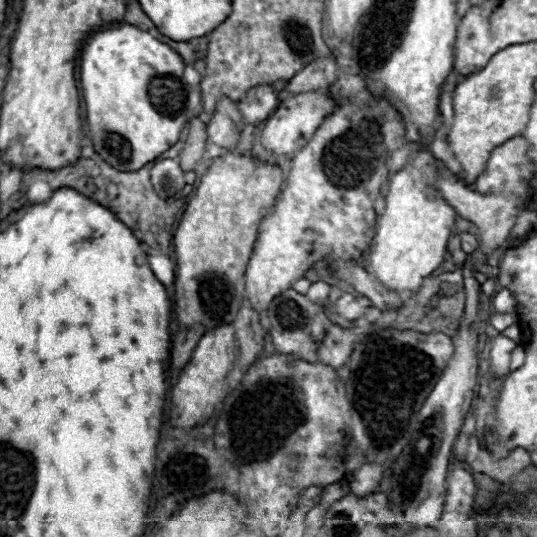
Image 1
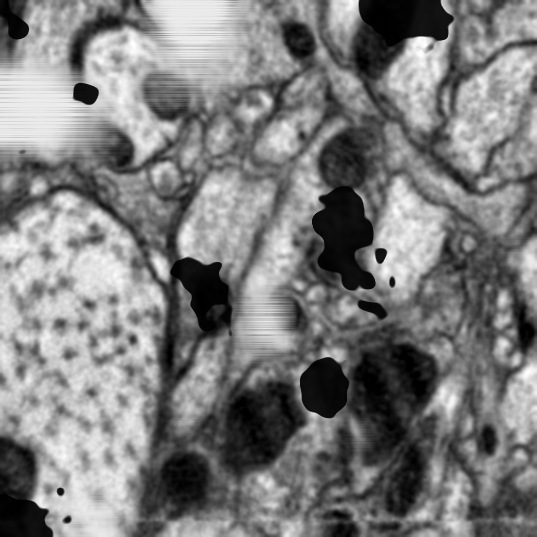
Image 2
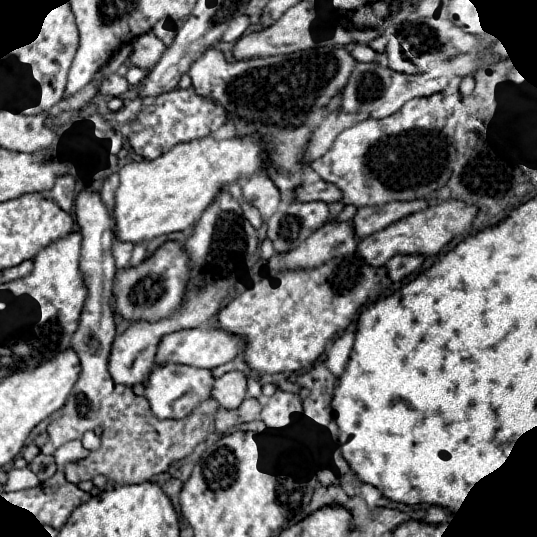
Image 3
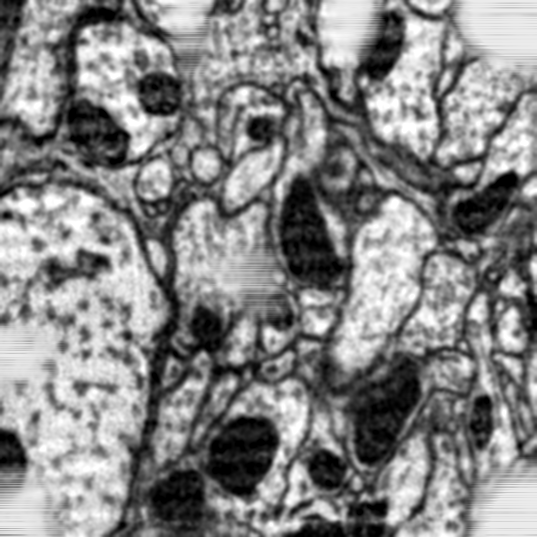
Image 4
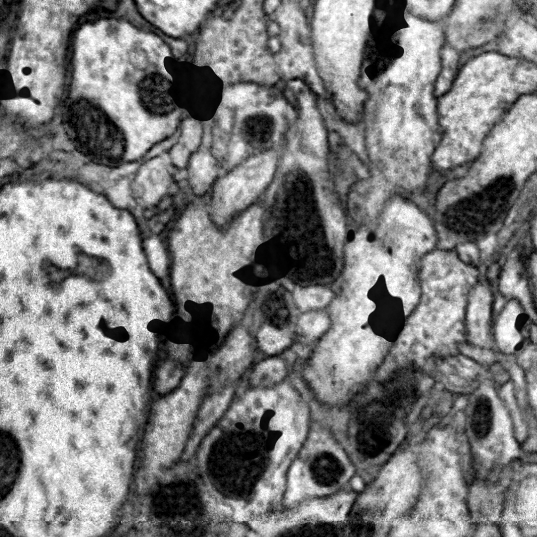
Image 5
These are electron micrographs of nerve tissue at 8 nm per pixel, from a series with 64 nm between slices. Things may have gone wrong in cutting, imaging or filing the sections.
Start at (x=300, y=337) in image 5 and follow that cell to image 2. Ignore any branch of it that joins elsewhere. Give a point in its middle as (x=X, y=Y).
(x=343, y=311)

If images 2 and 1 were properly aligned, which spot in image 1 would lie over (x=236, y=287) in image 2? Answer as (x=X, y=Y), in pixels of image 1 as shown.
(x=236, y=287)

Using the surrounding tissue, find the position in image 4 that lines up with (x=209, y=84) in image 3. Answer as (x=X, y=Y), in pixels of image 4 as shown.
(x=441, y=357)

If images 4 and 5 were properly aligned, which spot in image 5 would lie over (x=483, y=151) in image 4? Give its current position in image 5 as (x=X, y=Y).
(x=483, y=151)

